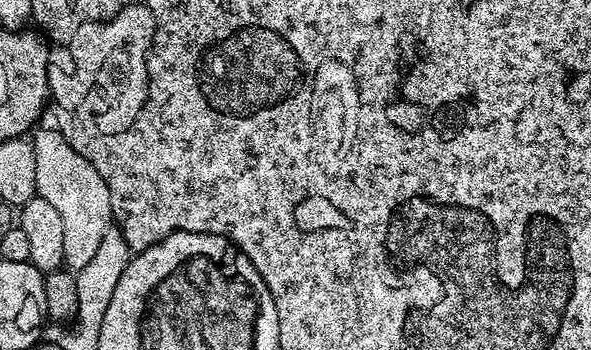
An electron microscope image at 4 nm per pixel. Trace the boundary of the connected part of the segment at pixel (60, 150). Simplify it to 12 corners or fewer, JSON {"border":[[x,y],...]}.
{"border":[[62,129],[33,138],[35,193],[65,232],[65,266],[112,229],[109,188]]}

